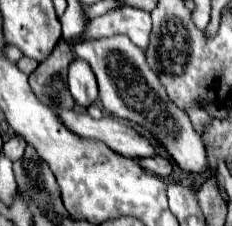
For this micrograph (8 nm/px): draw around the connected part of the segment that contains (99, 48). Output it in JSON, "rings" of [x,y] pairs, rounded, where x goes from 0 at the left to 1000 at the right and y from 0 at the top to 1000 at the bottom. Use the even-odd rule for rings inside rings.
{"rings":[[[483,155],[448,173],[353,173],[319,199],[319,235],[388,279],[431,394],[431,456],[474,509],[629,562],[733,668],[741,712],[784,757],[862,765],[888,748],[897,712],[862,606],[845,597],[810,509],[733,456],[707,385],[690,385],[690,358],[672,350],[672,323],[655,323],[638,296],[603,208],[586,208],[534,155]]]}

